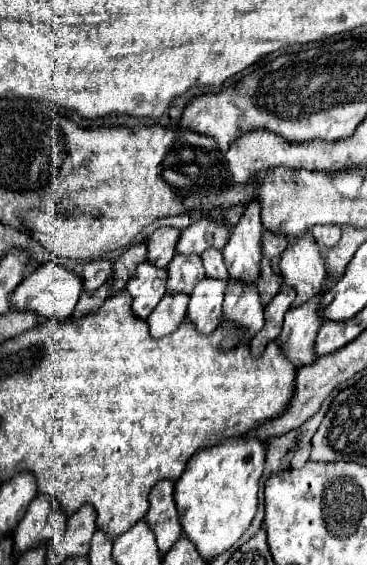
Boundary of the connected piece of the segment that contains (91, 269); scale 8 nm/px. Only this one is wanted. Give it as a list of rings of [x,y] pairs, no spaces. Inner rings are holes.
[[[102,258],[102,260],[92,260],[84,266],[82,278],[84,278],[84,292],[94,292],[98,286],[102,286],[108,278],[112,276],[112,262]]]

